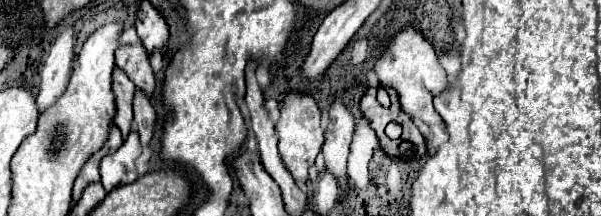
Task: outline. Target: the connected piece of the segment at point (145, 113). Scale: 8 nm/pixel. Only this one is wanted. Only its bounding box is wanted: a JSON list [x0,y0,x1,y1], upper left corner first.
[133,91,157,145]

